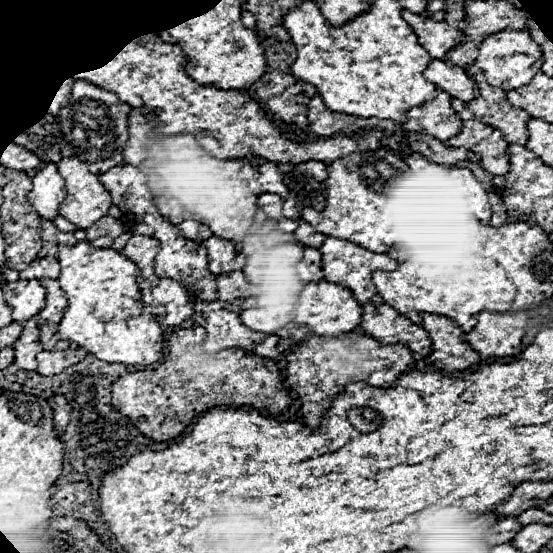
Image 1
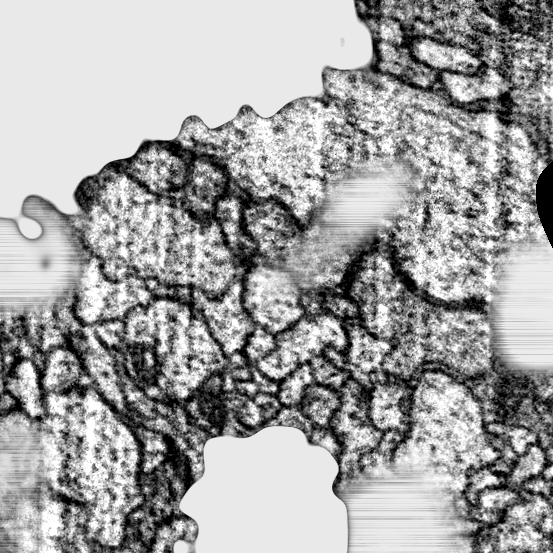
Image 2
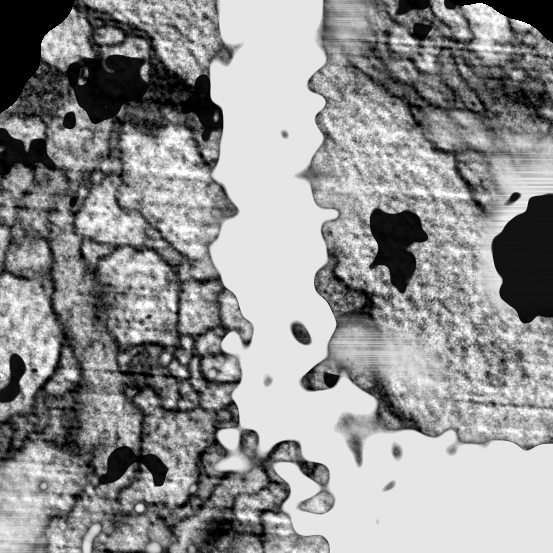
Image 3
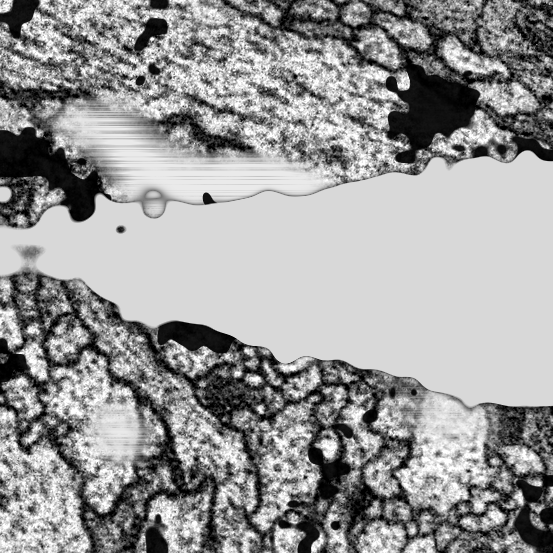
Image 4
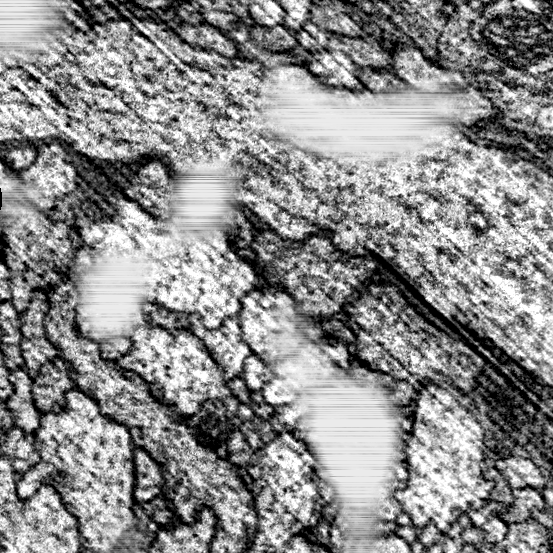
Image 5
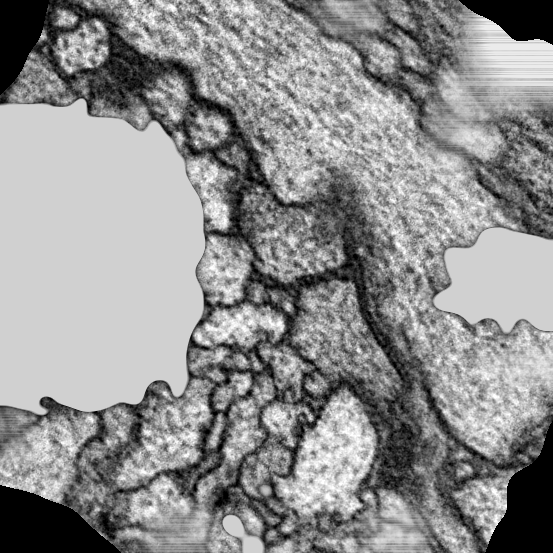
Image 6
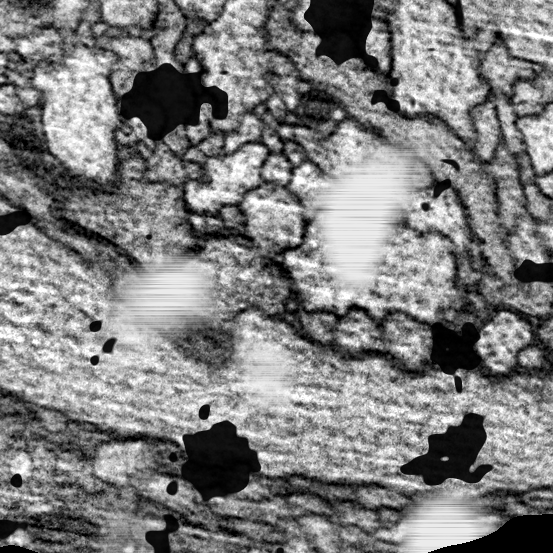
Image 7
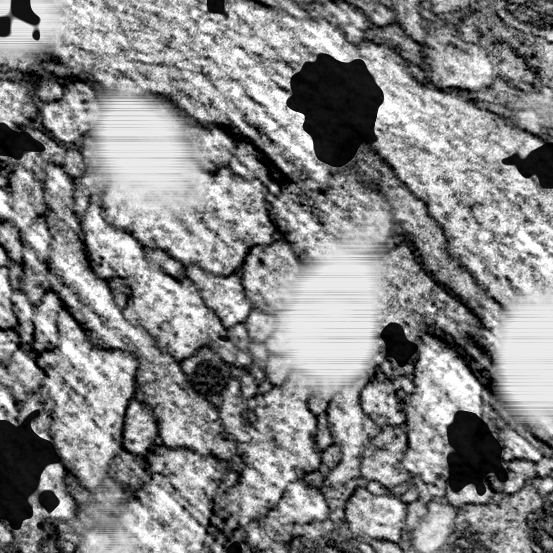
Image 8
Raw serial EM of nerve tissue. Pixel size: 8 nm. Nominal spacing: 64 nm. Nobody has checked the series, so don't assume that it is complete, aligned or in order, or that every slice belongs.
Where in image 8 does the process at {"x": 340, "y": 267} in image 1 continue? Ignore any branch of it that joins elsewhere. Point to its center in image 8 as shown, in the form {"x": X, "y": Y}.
{"x": 225, "y": 295}

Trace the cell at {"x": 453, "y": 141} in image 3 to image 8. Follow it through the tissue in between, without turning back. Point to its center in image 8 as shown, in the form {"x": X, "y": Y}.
{"x": 348, "y": 18}

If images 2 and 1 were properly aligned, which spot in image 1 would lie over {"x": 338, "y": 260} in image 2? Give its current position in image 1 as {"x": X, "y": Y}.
{"x": 305, "y": 379}

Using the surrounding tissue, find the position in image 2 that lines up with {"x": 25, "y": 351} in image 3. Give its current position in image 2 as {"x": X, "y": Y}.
{"x": 104, "y": 452}

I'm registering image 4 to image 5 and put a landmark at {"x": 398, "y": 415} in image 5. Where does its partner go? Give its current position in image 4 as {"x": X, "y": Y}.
{"x": 406, "y": 393}

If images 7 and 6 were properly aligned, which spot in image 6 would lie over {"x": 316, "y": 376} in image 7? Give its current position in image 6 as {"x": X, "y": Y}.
{"x": 262, "y": 110}

